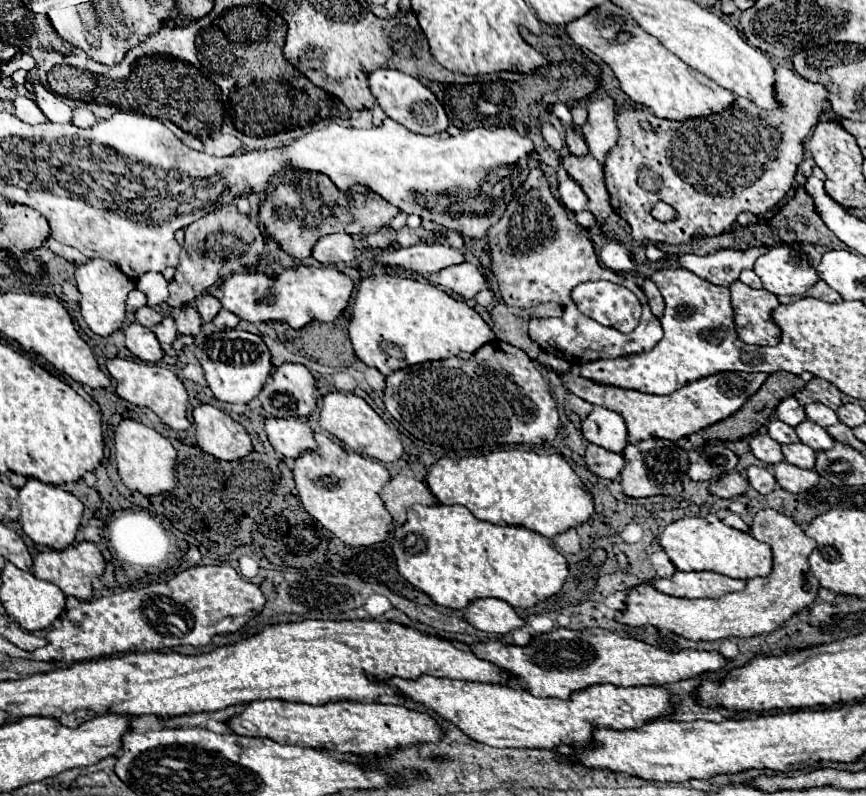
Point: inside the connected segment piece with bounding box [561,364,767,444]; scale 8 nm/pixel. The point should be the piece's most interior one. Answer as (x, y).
(699, 404)

